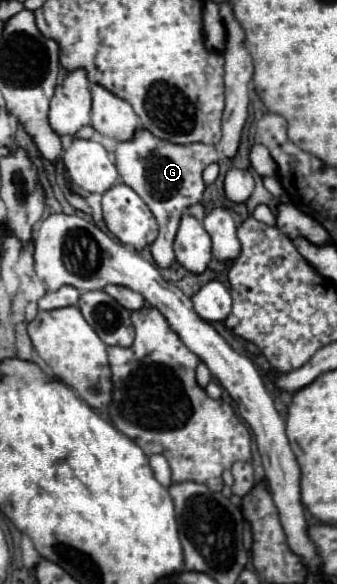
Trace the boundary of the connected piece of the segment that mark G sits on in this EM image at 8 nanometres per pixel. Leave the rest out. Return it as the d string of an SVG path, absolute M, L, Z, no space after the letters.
M135 129L131 141L119 141L115 145L113 157L123 183L129 185L147 203L153 217L157 219L159 237L151 243L151 253L159 267L169 267L175 261L173 241L181 215L185 213L185 209L197 205L203 199L205 183L201 173L209 163L217 161L217 149L203 143L175 145L155 137L147 129Z

